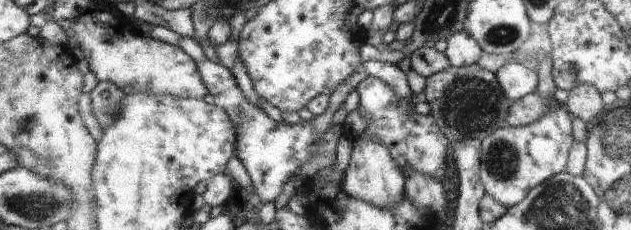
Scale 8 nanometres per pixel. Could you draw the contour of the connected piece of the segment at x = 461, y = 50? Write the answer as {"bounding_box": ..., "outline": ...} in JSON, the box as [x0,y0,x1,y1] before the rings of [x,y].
{"bounding_box":[444,30,484,68],"outline":[[[462,30],[448,38],[444,54],[449,60],[450,67],[462,68],[478,63],[484,52],[478,43]]]}

